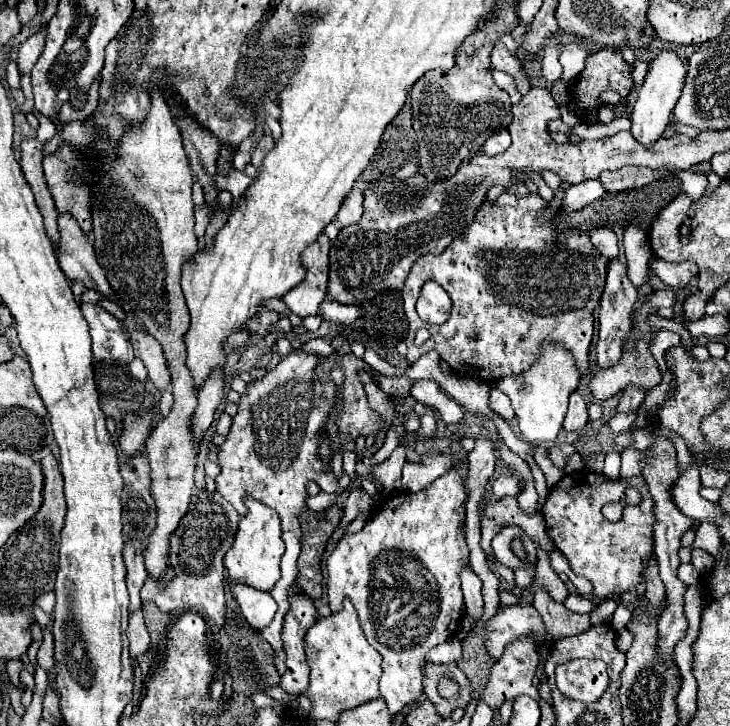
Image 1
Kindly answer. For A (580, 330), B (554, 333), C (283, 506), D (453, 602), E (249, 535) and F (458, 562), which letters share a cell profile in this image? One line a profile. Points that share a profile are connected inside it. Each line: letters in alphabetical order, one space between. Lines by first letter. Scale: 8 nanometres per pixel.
A B
C
D F
E

